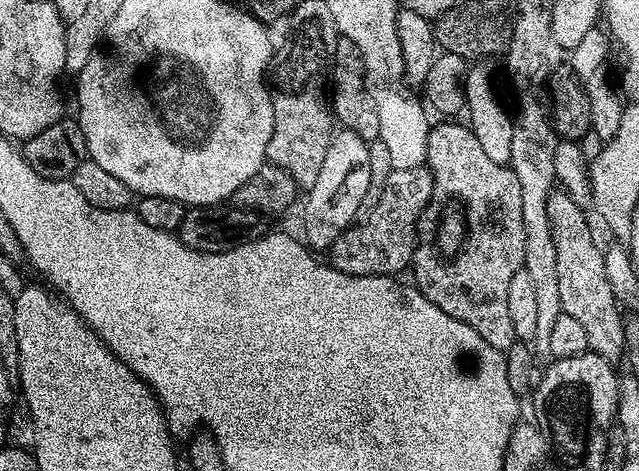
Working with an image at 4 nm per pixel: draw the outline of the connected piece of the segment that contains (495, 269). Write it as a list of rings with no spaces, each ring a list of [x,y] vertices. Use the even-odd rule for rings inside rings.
[[[456,120],[440,121],[442,122],[437,126],[435,123],[429,129],[426,162],[432,173],[432,192],[448,194],[450,202],[454,204],[454,216],[458,218],[458,224],[462,228],[462,236],[458,240],[458,246],[450,252],[425,250],[417,246],[414,262],[424,269],[420,274],[421,280],[424,281],[423,289],[427,291],[428,299],[435,306],[442,308],[442,312],[446,312],[454,320],[462,320],[462,324],[474,328],[474,332],[478,332],[478,336],[482,336],[486,344],[506,352],[513,342],[517,341],[508,307],[510,284],[514,280],[514,272],[522,269],[524,249],[527,246],[521,185],[511,165],[495,162],[490,160],[490,156],[486,156],[486,148],[482,148],[475,130],[467,125],[459,126]],[[427,252],[434,252],[434,258],[431,259]]]

